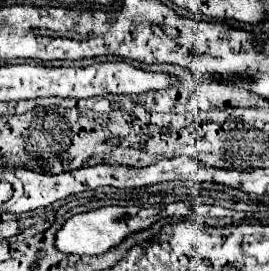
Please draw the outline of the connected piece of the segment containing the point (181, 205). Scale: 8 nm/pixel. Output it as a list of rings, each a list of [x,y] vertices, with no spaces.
[[[175,202],[165,205],[165,215],[166,217],[177,217],[183,218],[188,213],[188,202]]]

